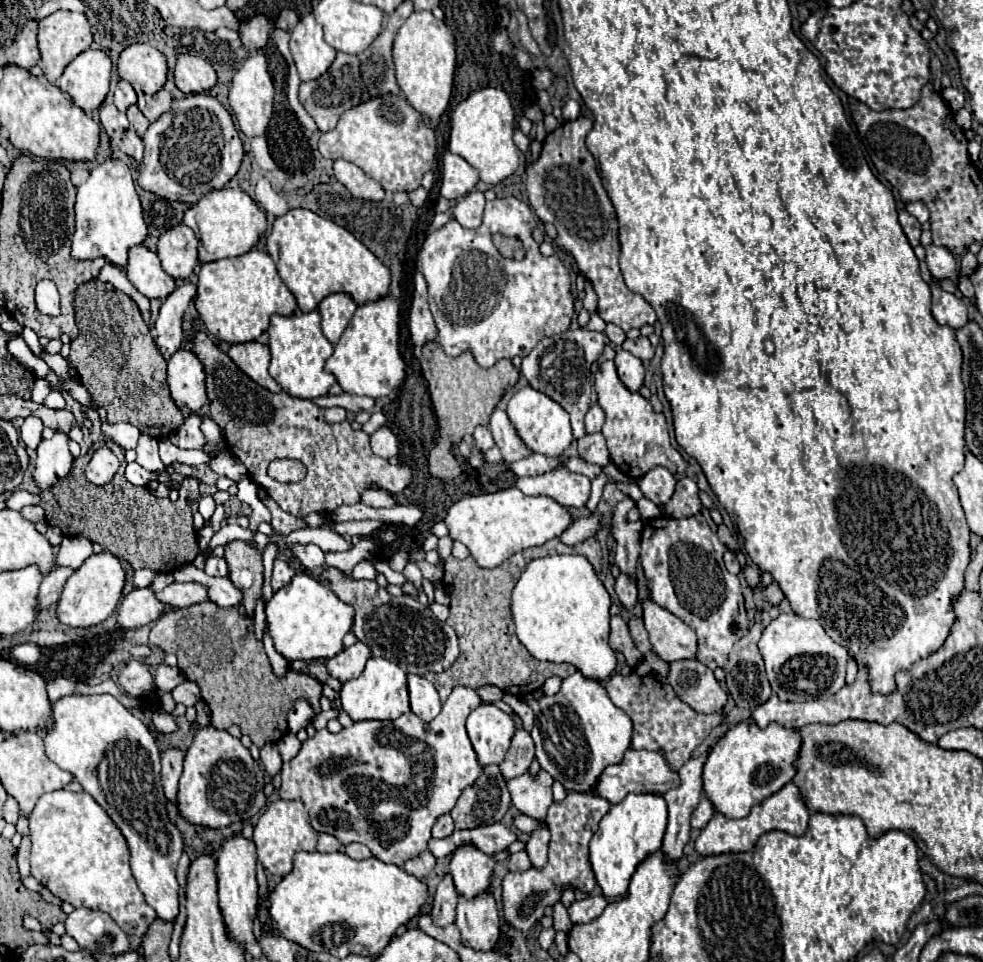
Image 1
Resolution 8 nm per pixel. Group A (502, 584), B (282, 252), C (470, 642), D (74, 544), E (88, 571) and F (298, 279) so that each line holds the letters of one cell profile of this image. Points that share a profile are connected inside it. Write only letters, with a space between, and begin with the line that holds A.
A C
B F
D
E

